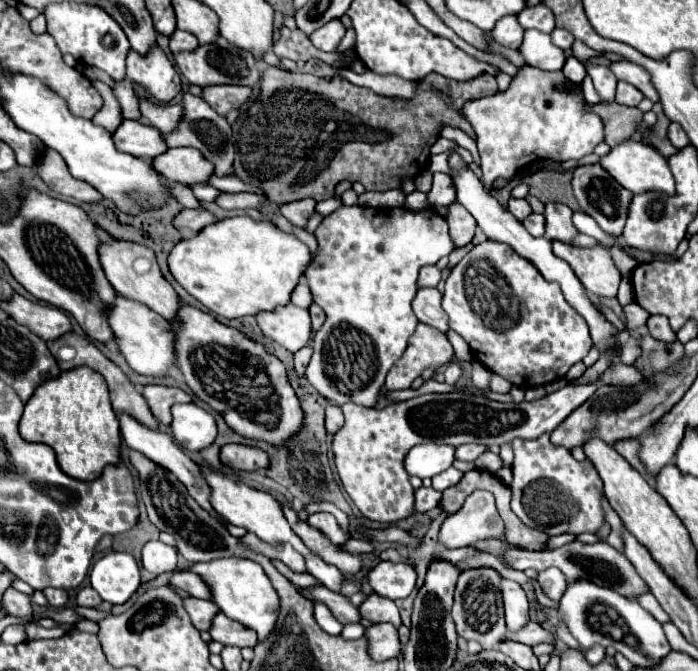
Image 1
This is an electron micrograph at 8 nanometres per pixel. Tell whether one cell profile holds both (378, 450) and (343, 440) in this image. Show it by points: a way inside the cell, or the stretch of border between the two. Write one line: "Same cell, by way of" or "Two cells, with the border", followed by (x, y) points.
Same cell, by way of (349, 452)

